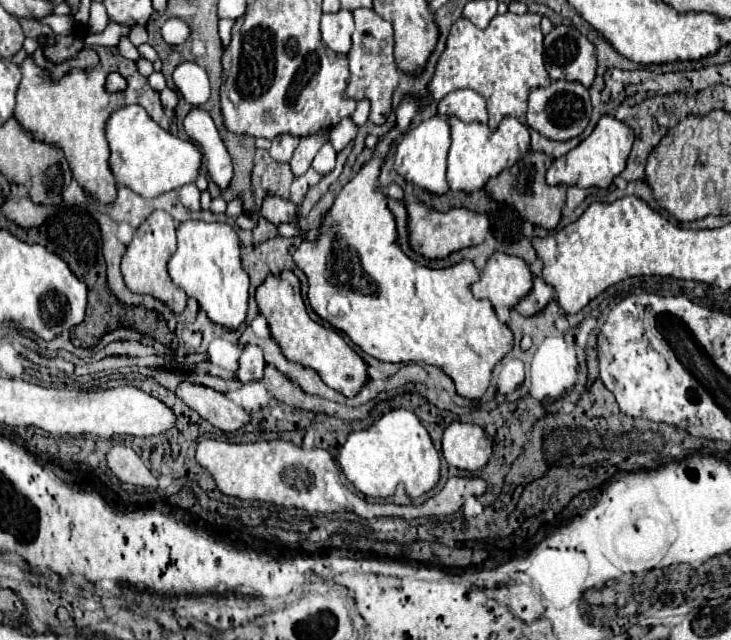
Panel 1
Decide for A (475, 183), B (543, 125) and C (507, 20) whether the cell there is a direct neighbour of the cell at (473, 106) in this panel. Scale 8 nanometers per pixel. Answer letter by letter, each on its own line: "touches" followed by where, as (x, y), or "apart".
A: touches (467, 122)
B: apart
C: touches (472, 90)

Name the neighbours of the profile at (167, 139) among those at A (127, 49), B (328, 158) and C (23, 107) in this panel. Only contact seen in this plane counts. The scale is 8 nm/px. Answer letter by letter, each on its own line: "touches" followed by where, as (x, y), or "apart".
A: apart
B: apart
C: touches (107, 138)

